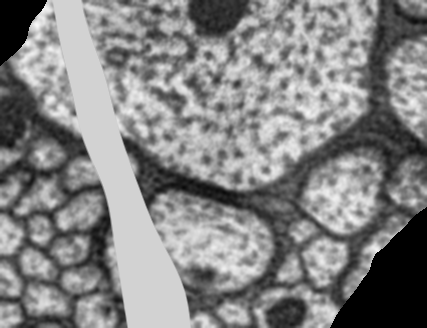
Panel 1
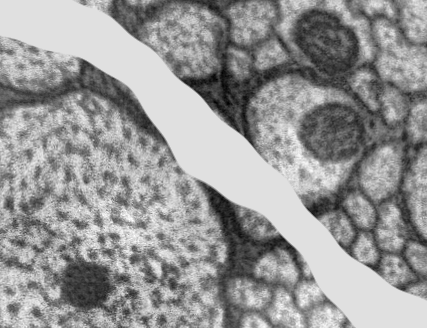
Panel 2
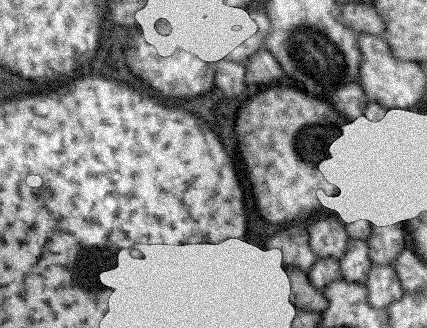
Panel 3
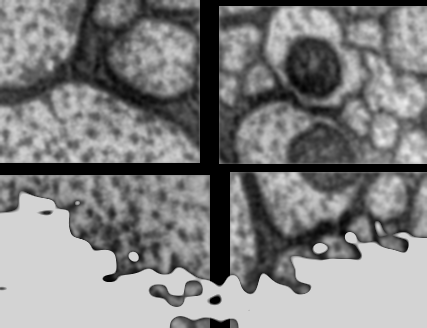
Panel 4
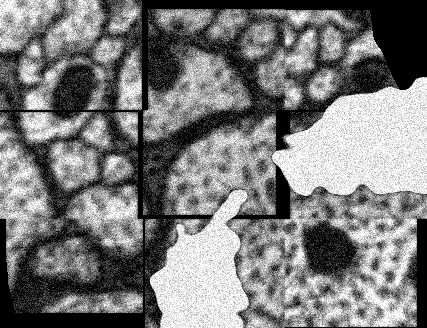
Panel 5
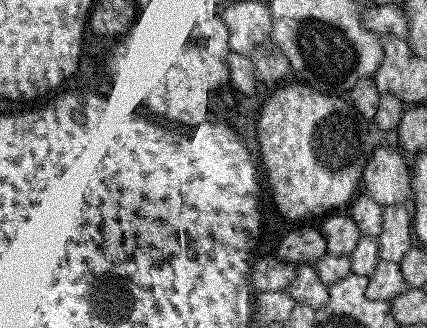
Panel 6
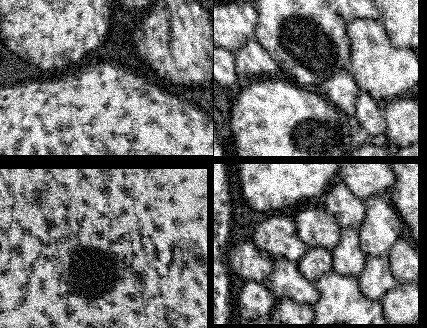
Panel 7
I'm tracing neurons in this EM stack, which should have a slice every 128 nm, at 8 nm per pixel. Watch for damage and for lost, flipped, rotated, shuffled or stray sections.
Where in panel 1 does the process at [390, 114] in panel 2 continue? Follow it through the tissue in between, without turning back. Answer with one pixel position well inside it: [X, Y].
[199, 323]

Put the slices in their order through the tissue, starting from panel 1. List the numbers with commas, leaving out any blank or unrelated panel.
1, 5, 7, 3, 2, 6, 4

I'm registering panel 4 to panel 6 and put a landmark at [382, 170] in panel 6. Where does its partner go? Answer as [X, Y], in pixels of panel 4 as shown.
[384, 187]

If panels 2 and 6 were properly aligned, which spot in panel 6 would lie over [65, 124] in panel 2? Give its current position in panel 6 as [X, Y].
[57, 131]

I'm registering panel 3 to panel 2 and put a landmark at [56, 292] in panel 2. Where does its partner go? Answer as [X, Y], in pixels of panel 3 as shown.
[65, 280]

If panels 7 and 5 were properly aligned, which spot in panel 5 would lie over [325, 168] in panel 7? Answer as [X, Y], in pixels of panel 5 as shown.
[193, 55]

